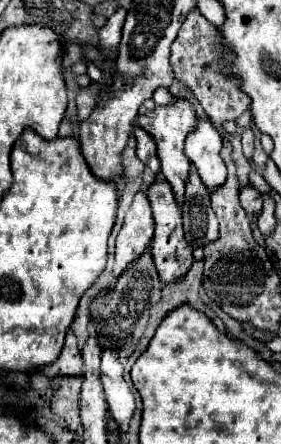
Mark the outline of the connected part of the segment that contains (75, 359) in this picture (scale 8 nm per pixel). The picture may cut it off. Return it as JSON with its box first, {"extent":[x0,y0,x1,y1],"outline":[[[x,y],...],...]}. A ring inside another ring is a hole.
{"extent":[41,330,83,378],"outline":[[[71,330],[67,332],[67,340],[65,340],[65,346],[63,346],[57,362],[51,364],[51,366],[45,366],[41,372],[49,378],[55,378],[55,376],[83,376],[83,360],[81,360],[77,340],[75,340]]]}

